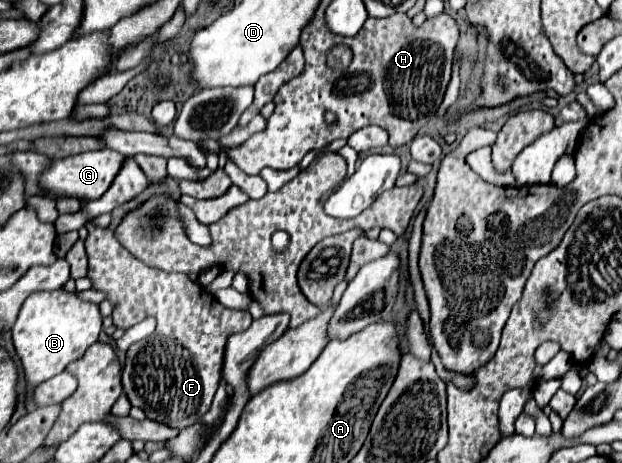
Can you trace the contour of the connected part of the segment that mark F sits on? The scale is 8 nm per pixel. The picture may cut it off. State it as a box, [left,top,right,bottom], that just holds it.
[86,219,252,429]

